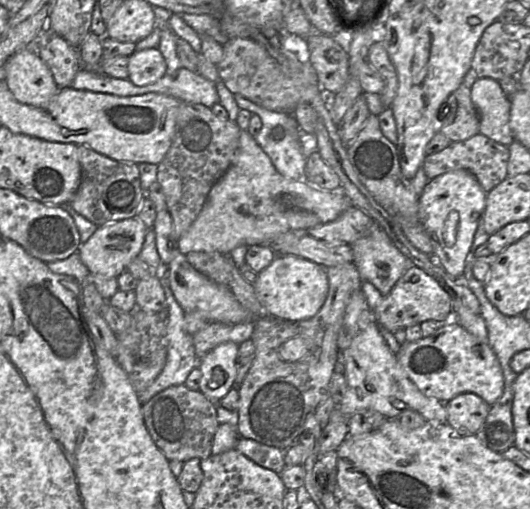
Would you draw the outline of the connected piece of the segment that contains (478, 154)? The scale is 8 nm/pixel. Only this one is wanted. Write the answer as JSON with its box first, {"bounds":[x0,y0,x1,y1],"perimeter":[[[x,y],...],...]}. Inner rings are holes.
{"bounds":[422,133,508,193],"perimeter":[[[478,133],[464,141],[451,142],[438,153],[427,155],[422,167],[429,179],[450,171],[466,169],[475,175],[482,188],[488,193],[507,178],[508,160],[507,146]]]}

